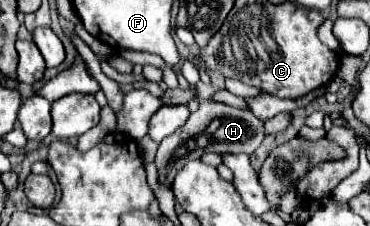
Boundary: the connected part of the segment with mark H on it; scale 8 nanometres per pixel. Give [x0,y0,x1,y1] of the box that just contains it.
[155,99,265,187]

